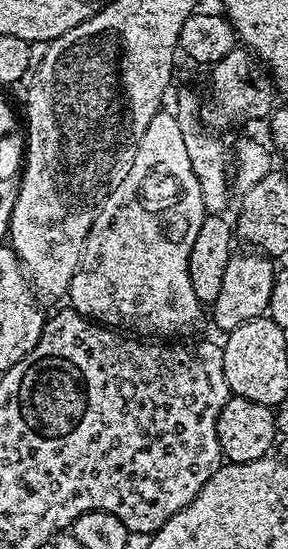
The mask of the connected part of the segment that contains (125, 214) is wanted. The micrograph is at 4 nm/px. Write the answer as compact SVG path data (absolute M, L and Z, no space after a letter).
M169 115L158 116L155 122L155 133L157 129L157 137L154 135L146 135L141 141L141 145L136 149L133 165L128 169L127 175L118 183L115 188L109 190L104 203L98 210L96 219L93 220L92 229L88 233L87 243L84 247L84 255L81 258L81 268L77 270L75 276L69 284L69 292L67 299L70 301L70 308L76 310L81 316L94 320L98 324L107 325L110 328L133 327L139 331L147 333L155 333L157 335L171 335L185 332L197 326L203 315L203 309L198 296L192 290L190 281L190 255L191 249L195 245L195 235L199 235L199 227L203 227L203 219L207 216L203 207L203 195L199 195L199 183L195 180L195 171L191 171L191 158L187 155L187 146L183 144L183 131L179 131L179 123L176 116Z

